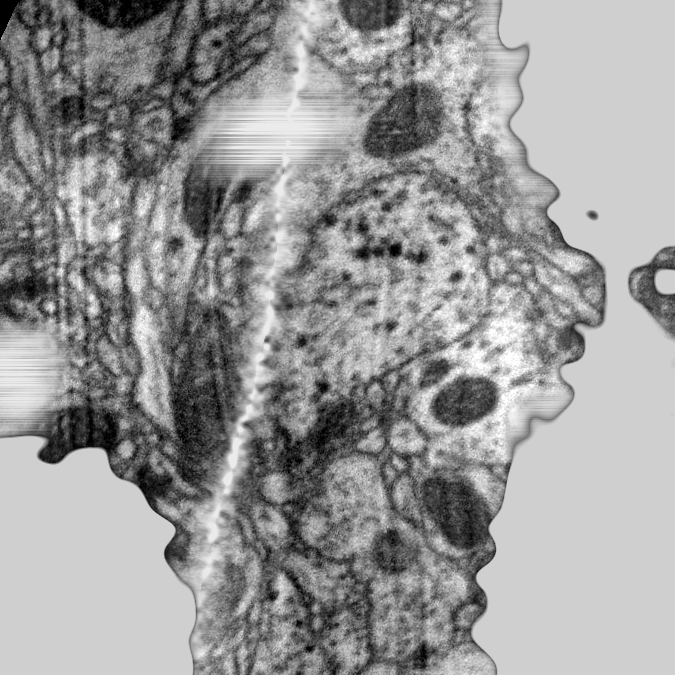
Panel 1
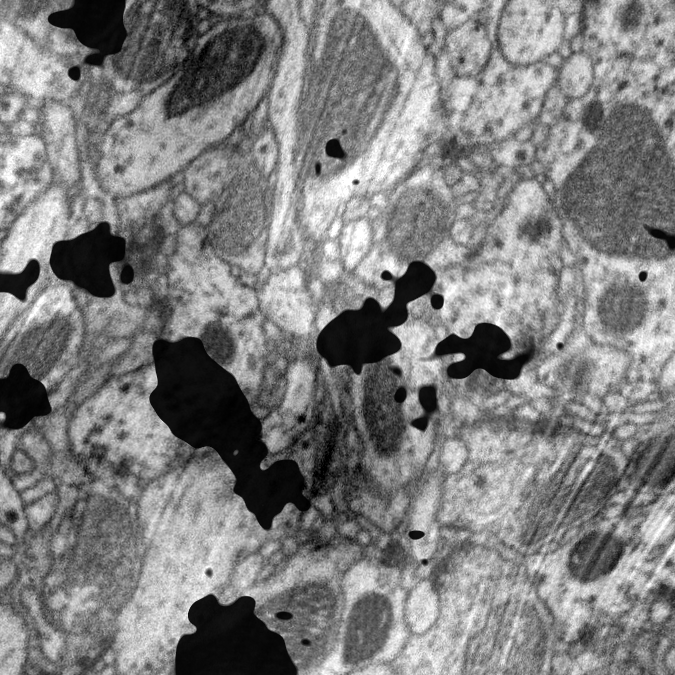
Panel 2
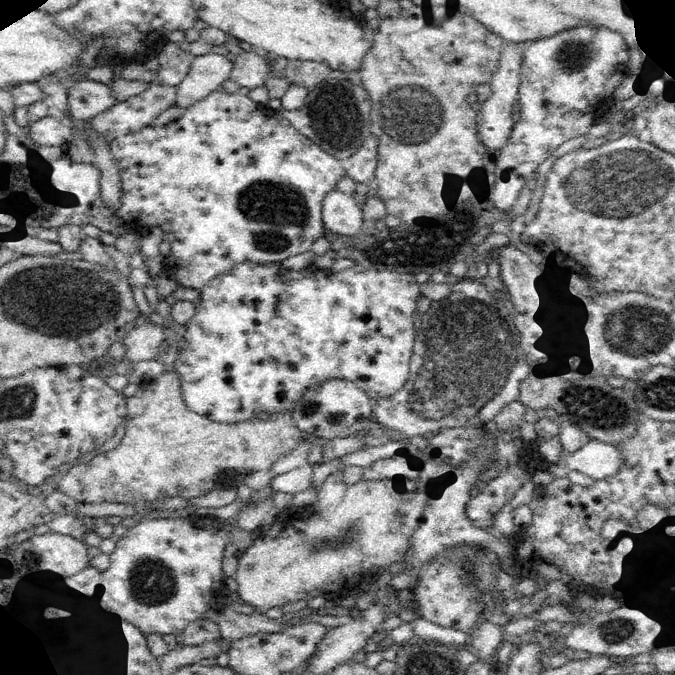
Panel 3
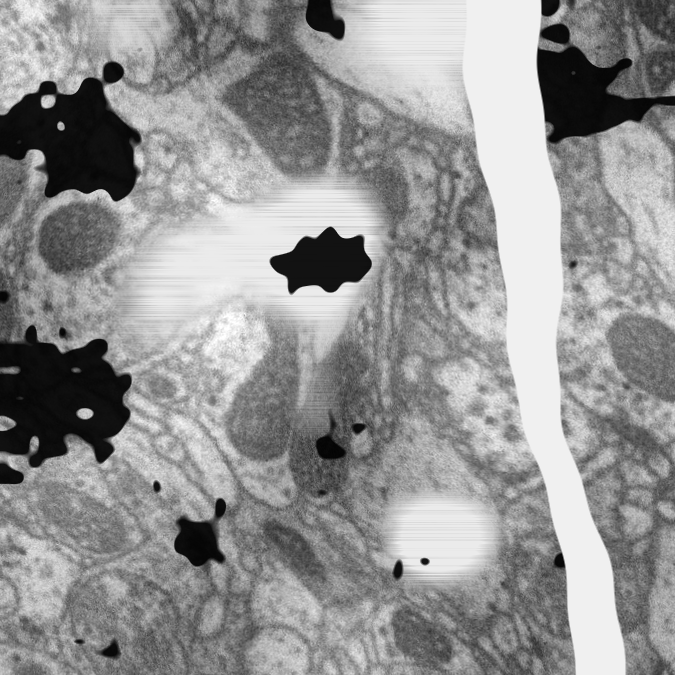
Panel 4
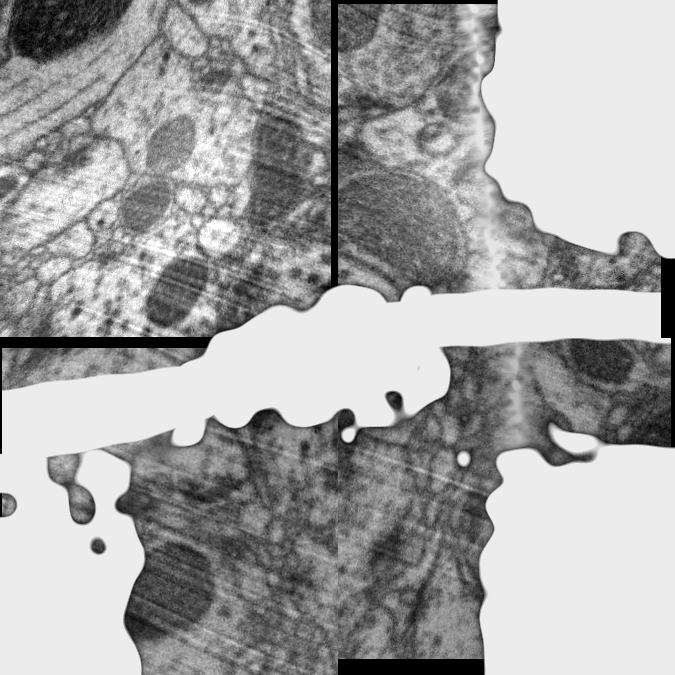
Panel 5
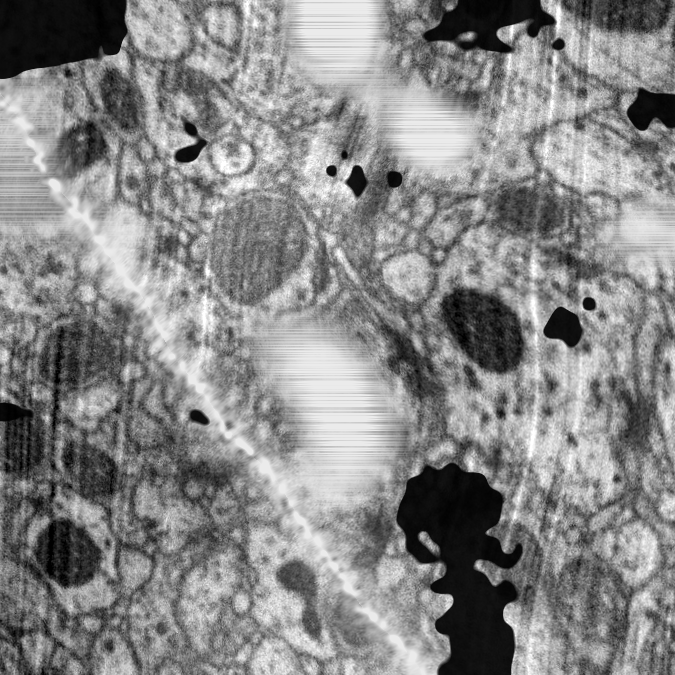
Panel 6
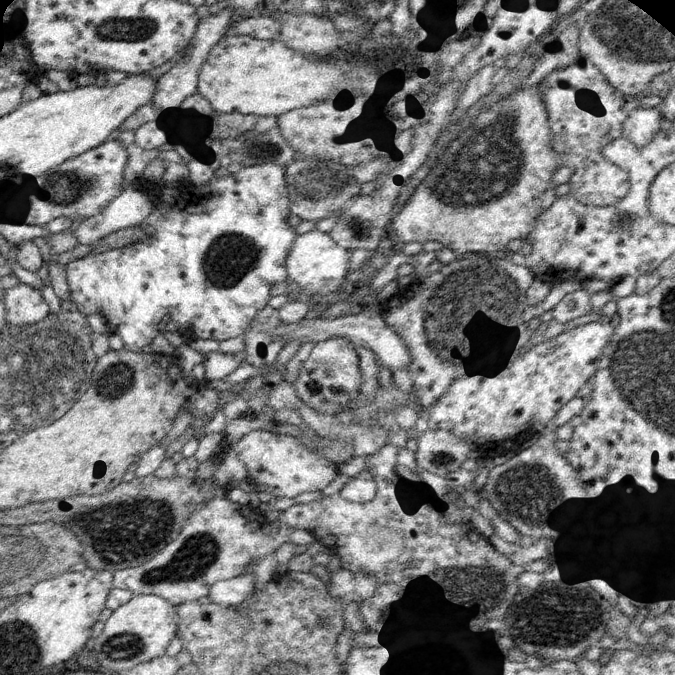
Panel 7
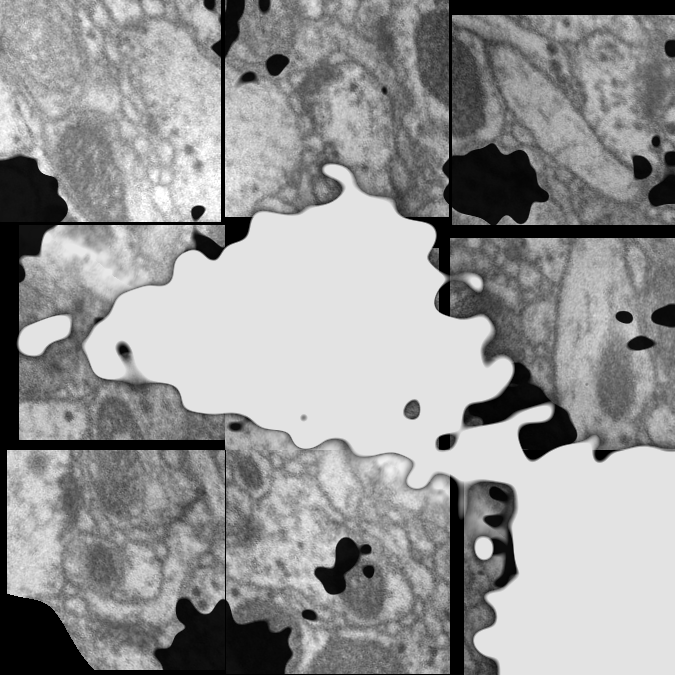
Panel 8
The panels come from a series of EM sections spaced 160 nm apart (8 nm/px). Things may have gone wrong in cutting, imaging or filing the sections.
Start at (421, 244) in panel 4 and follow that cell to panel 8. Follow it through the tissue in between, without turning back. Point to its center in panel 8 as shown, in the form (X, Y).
(496, 286)

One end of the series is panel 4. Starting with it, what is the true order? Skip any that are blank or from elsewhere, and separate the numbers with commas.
4, 8, 2, 7, 6, 5, 3, 1

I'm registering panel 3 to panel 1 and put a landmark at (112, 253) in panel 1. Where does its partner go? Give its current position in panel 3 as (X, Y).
(465, 535)

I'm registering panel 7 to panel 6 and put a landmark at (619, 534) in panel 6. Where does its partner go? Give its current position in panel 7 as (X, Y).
(44, 299)

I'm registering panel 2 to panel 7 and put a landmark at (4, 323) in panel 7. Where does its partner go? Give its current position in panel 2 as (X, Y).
(31, 532)

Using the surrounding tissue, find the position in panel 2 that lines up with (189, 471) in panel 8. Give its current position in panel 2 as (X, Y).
(528, 442)

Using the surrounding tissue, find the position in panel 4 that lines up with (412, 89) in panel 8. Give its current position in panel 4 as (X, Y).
(611, 383)

